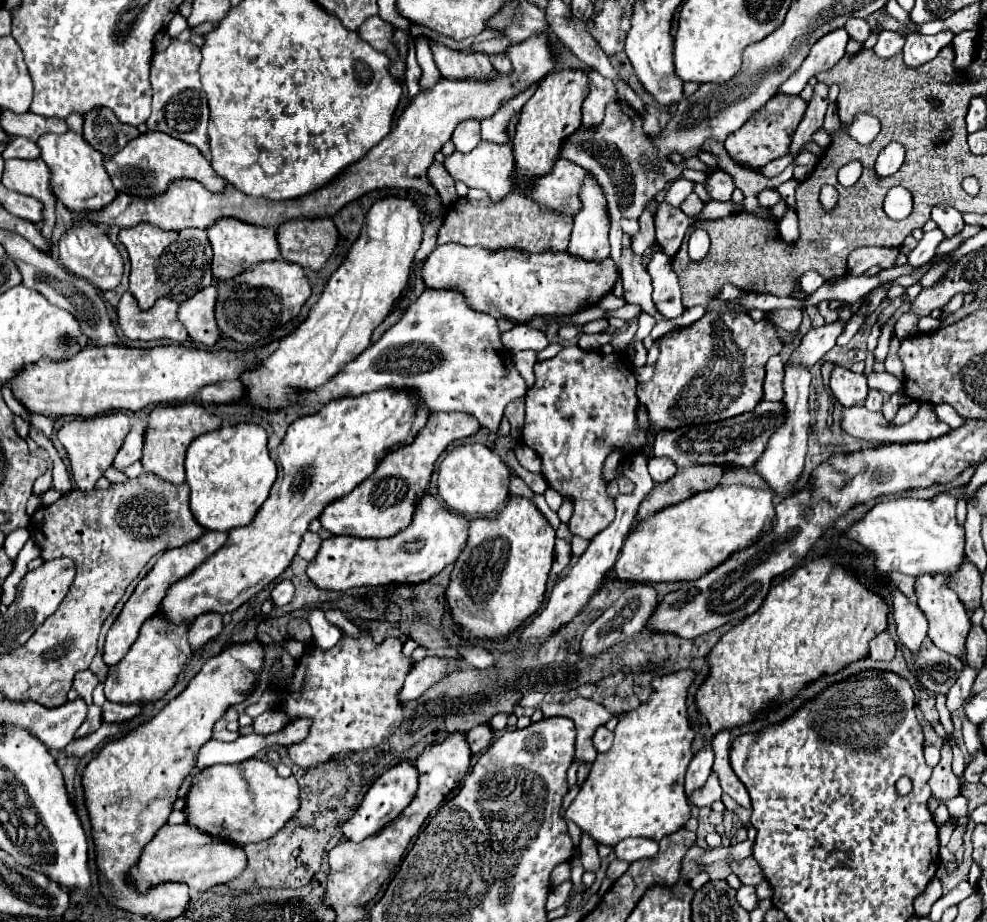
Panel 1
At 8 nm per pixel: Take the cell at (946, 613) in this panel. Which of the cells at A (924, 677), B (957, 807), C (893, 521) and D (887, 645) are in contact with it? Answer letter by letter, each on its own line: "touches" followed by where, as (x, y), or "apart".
A: touches (941, 648)
B: apart
C: touches (932, 573)
D: apart

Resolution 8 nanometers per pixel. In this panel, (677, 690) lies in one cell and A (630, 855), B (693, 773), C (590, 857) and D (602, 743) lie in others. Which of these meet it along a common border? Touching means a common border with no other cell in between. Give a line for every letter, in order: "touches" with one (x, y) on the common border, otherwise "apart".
A: touches (636, 837)
B: touches (685, 775)
C: touches (591, 837)
D: touches (610, 746)

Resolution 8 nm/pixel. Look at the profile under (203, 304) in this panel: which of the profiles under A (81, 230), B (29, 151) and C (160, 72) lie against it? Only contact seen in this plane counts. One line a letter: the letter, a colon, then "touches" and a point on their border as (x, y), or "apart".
A: apart
B: apart
C: apart

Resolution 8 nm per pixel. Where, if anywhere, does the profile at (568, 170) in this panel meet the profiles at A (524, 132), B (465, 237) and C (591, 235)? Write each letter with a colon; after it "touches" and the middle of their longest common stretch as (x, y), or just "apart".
A: touches (545, 174)
B: touches (546, 206)
C: touches (578, 195)

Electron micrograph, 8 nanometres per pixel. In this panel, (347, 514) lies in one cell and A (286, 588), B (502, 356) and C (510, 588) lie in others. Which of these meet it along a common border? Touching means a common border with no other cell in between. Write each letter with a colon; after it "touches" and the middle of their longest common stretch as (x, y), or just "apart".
A: apart
B: touches (461, 412)
C: apart

